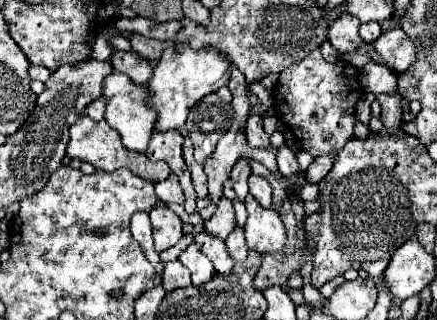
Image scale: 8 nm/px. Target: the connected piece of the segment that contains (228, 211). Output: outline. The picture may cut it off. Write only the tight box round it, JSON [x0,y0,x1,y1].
[204,197,236,239]

